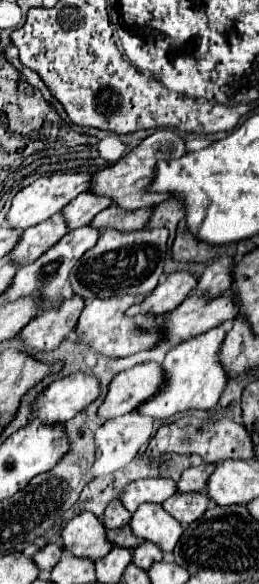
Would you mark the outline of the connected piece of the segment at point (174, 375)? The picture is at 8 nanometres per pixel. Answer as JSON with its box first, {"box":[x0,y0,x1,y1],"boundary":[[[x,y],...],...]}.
{"box":[135,326,227,420],"boundary":[[[217,326],[205,334],[199,334],[171,348],[163,362],[163,374],[165,374],[163,386],[159,388],[157,394],[153,394],[147,402],[143,402],[135,412],[157,418],[157,420],[165,420],[187,410],[213,410],[227,384],[227,374],[217,362],[217,354],[219,354],[223,338],[225,338],[225,328]]]}

